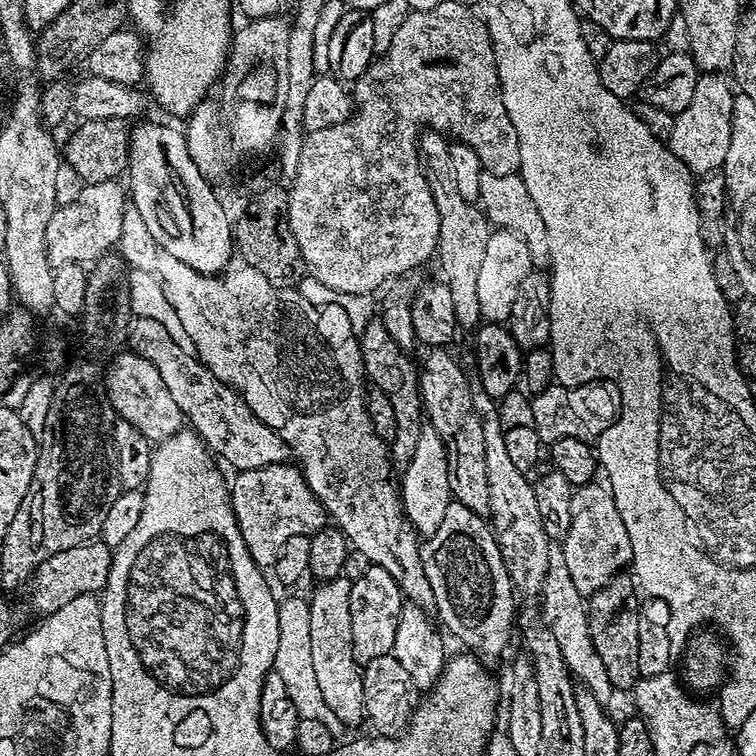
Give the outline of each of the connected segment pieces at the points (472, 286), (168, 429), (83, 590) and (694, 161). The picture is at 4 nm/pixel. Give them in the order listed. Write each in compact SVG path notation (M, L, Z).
M421 131L418 137L420 162L434 206L438 210L438 242L436 256L440 260L442 283L450 290L454 302L454 318L461 329L475 329L482 317L478 306L478 273L486 251L490 225L487 216L473 201L462 198L454 183L454 170L450 163L449 141L443 132Z
M131 350L121 351L113 360L116 361L112 365L107 365L104 385L108 387L108 397L117 417L130 422L130 426L138 426L144 437L153 442L165 440L181 431L184 415L178 410L174 398L170 398L170 390L166 390L166 382L162 382L158 370Z
M85 542L46 558L46 562L39 564L30 577L32 593L28 600L33 610L40 612L41 617L46 617L54 614L54 610L62 610L62 606L74 598L103 593L110 574L112 554L113 549L103 542Z
M700 72L694 86L694 98L690 98L690 106L675 113L674 130L666 141L668 149L697 177L706 176L710 172L720 172L724 167L726 154L730 151L733 95L734 88L727 75Z

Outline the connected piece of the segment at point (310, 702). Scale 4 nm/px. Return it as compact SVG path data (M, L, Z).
M288 596L279 601L278 610L278 650L274 670L282 683L286 685L286 694L290 694L290 702L298 710L301 718L311 718L322 722L326 730L333 734L341 731L342 725L333 710L330 710L324 698L321 688L318 687L317 675L314 674L313 655L310 654L310 610L309 601L303 596Z

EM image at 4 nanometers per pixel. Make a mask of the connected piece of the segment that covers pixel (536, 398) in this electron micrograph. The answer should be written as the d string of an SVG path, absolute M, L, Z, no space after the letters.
M553 382L541 392L535 393L531 401L534 427L538 429L538 438L544 446L550 446L562 438L595 442L616 421L618 415L618 400L613 389L600 382L571 386Z

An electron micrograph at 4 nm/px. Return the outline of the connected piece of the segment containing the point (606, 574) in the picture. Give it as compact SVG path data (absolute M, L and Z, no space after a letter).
M603 483L579 485L572 494L570 514L570 530L562 541L566 567L570 570L574 586L587 598L602 590L602 586L606 586L631 565L630 534L626 534L626 522L622 522L622 514L618 514L612 489Z

